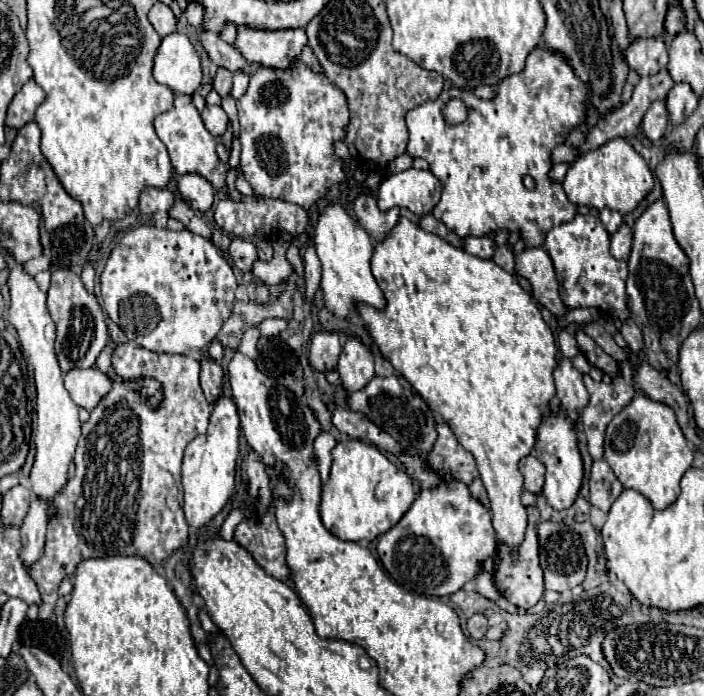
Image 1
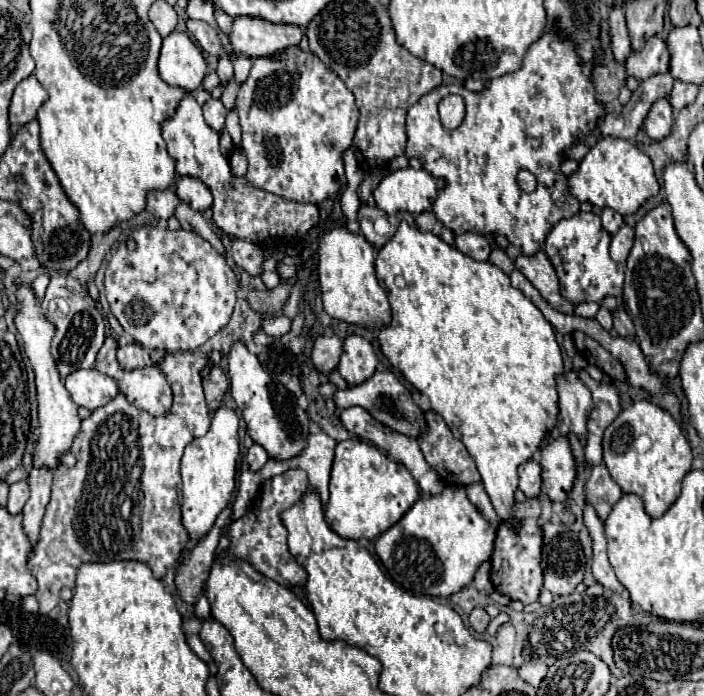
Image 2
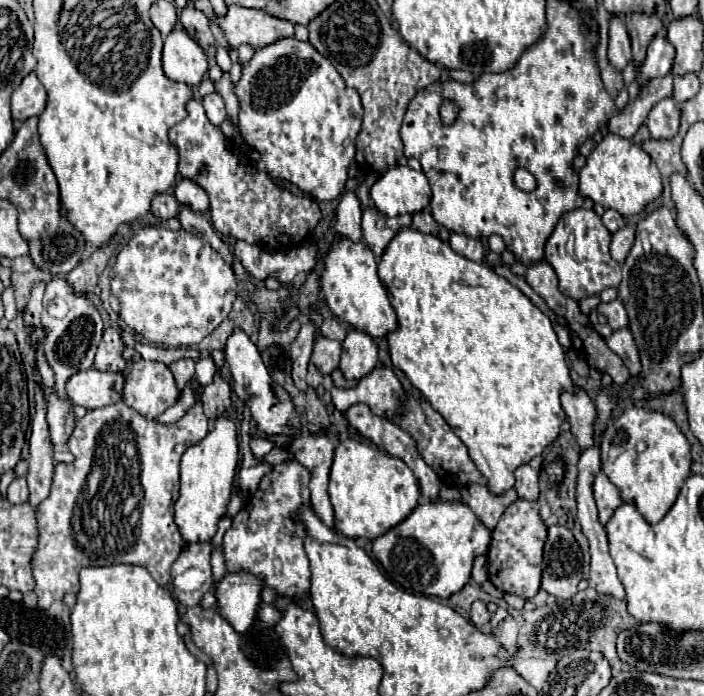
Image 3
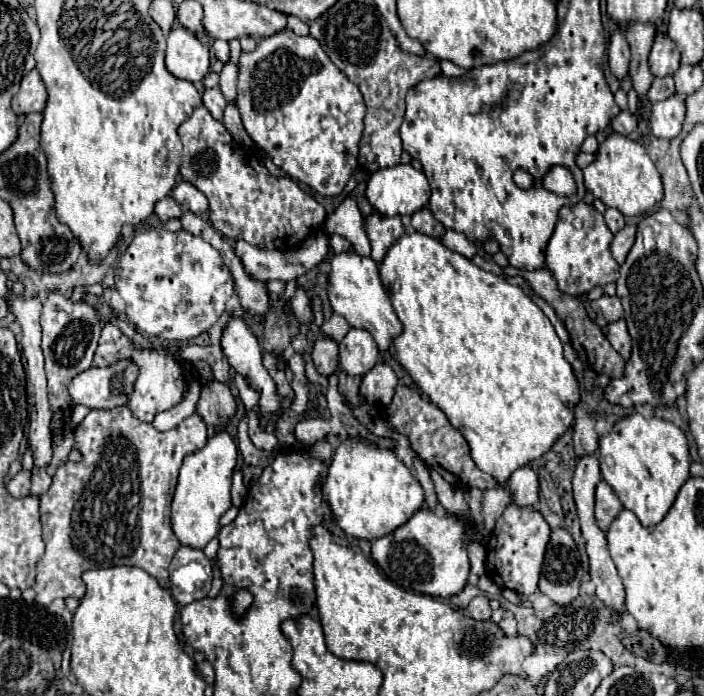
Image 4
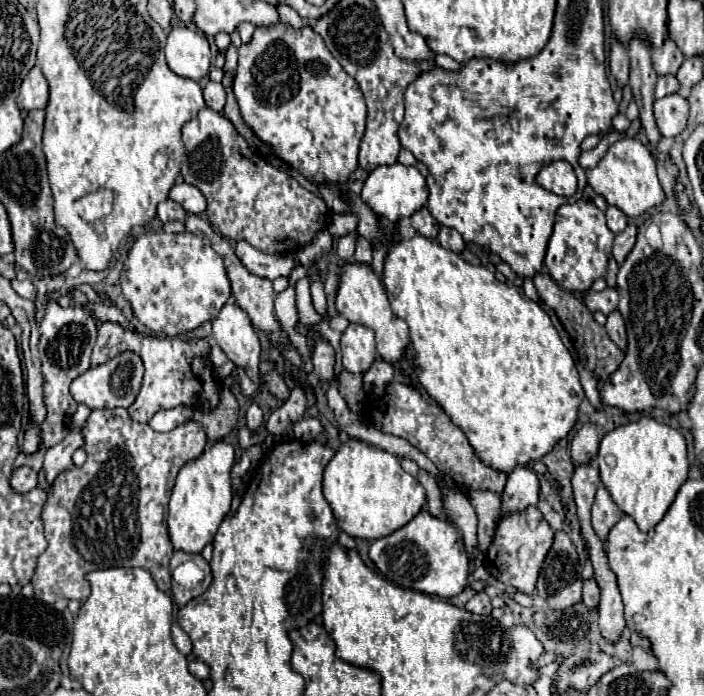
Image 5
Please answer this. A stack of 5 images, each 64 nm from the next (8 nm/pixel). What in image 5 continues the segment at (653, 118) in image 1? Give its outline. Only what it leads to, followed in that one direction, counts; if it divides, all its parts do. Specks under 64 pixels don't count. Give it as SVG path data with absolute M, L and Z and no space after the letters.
M680 94L658 98L654 100L654 116L656 116L658 130L664 138L678 136L680 132L686 130L688 100Z

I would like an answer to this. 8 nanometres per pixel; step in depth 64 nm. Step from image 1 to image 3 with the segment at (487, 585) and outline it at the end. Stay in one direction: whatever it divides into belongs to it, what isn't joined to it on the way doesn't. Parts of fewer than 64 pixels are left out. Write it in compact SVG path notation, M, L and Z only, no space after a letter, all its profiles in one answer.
M476 556L476 558L474 558L472 578L474 578L478 584L482 584L482 582L488 578L488 572L486 572L486 556Z

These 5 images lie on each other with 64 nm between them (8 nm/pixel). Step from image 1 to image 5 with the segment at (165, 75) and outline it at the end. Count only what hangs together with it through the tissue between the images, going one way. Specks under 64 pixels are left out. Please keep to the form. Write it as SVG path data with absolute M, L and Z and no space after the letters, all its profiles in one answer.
M172 28L166 42L166 62L178 76L202 80L210 68L210 44L194 28Z

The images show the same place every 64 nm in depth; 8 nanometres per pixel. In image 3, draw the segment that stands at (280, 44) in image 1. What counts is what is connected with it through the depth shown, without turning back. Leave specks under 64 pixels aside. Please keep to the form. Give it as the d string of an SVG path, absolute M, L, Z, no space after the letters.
M232 4L228 6L224 16L214 14L214 20L224 32L226 42L234 48L238 48L240 44L262 48L264 44L272 44L272 40L280 40L280 36L294 36L292 22L270 16L266 10L258 8Z

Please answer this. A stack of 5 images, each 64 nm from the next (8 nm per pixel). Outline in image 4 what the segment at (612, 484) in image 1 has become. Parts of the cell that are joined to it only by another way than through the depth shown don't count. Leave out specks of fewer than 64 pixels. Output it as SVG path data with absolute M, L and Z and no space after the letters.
M602 480L596 488L596 508L594 508L594 518L596 518L598 528L606 532L612 520L620 514L620 510L622 510L622 504L616 498L614 490Z

